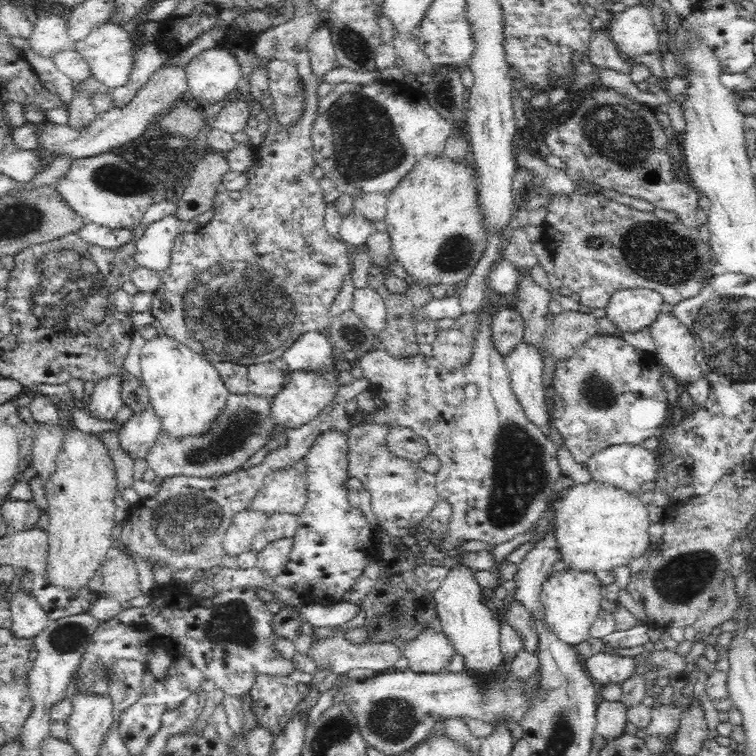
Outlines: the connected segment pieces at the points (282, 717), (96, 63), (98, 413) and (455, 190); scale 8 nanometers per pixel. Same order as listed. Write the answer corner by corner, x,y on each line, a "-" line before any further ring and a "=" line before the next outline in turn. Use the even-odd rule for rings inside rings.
256,676
249,693
253,700
252,711
256,715
256,725
262,726
265,732
274,733
275,736
283,729
283,726
290,720
294,710
306,696
308,688
306,684
295,682
286,676
=
105,23
104,25
99,25
97,28
94,28
84,40
74,41
74,49
78,51
86,64
90,65
90,70
94,78
100,80
103,84
106,84
111,90
116,89
122,86
125,86
129,82
130,72
132,72
132,66
134,66
134,42
136,38
126,32
124,28
120,26
=
115,374
96,382
92,394
86,398
85,411
92,418
112,421
123,405
121,386
122,377
=
426,155
410,169
396,188
387,195
387,213
384,218
387,234
391,237
391,253
407,272
410,281
424,287
444,284
453,290
459,282
466,281
478,260
482,258
489,240
489,232
484,227
484,215
478,201
474,167
466,161
454,161
450,157

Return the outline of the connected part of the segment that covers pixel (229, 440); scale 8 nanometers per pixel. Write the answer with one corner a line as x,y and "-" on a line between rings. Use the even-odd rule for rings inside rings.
232,394
227,398
226,406
218,414
211,428
200,437
190,436
181,440
170,438
161,432
156,443
146,456
146,463
156,477
190,476
210,478
226,476
239,471
241,466
270,441
272,431
279,428
271,415
271,399
250,394

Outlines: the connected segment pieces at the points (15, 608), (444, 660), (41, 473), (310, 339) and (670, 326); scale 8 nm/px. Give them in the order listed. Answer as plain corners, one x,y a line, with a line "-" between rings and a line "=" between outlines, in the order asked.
22,587
12,593
11,601
12,633
16,637
34,639
51,621
46,611
40,608
36,597
=
437,626
423,629
416,638
407,641
403,651
408,669
417,673
444,671
456,653
451,640
=
34,425
35,440
32,448
32,464
38,477
45,483
50,479
56,467
64,430
58,426
=
306,332
281,357
286,361
289,372
303,370
322,374
336,366
332,347
327,333
=
660,313
649,326
656,358
672,372
676,381
694,382
704,377
697,361
697,340
673,313

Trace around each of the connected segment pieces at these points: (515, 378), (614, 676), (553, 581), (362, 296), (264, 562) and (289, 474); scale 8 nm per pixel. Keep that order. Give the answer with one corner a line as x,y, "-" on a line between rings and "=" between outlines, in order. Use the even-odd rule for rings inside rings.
524,341
520,342
504,362
511,376
511,387
522,405
528,421
548,434
551,422
546,405
546,386
543,382
544,361
542,353
=
598,652
586,659
586,671
598,684
622,684
639,670
634,659
614,653
=
572,568
555,572
543,582
541,599
545,610
545,621
558,639
573,647
591,637
590,629
602,610
602,584
600,578
592,572
578,572
=
368,286
355,288
352,310
360,317
361,323
380,337
386,330
386,305
380,294
=
293,537
281,538
280,540
267,544
257,555
256,567
266,576
274,579
279,576
289,563
290,552
294,544
=
305,460
276,470
263,481
262,489
256,494
249,510
264,512
268,516
274,512
299,515
305,510
309,500

